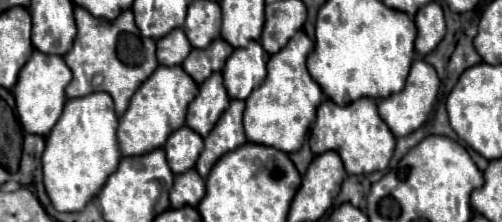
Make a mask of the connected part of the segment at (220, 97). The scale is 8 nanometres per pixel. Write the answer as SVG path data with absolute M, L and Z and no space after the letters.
M212 73L202 85L198 97L190 103L186 125L206 137L216 125L218 117L228 109L230 97L222 83L222 73Z

